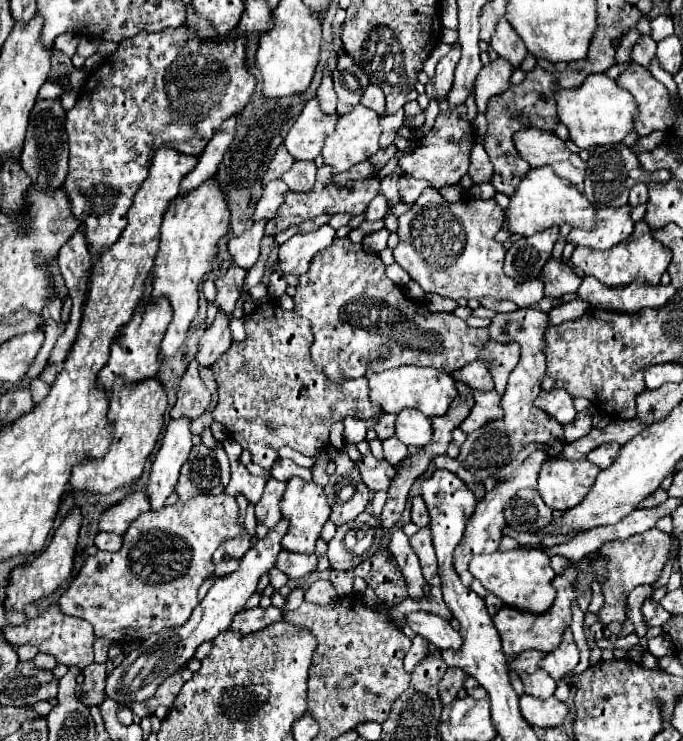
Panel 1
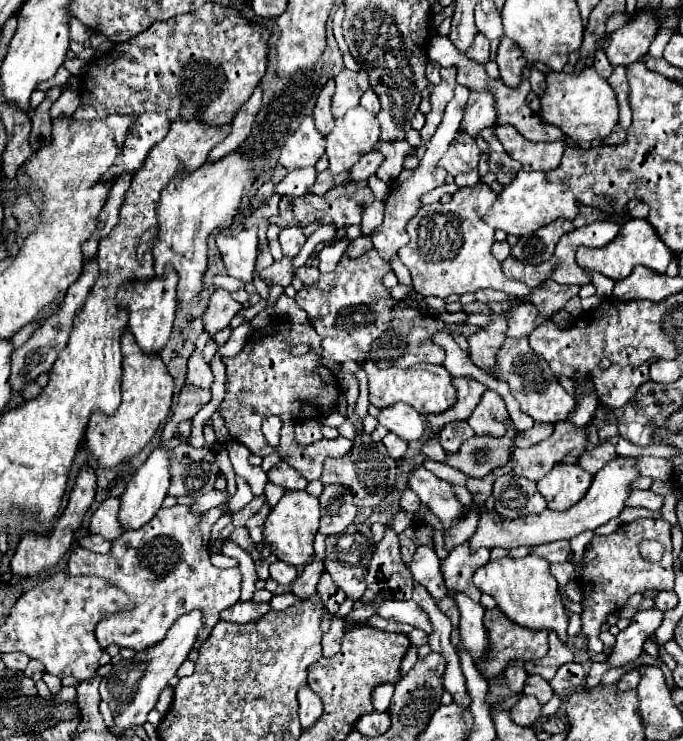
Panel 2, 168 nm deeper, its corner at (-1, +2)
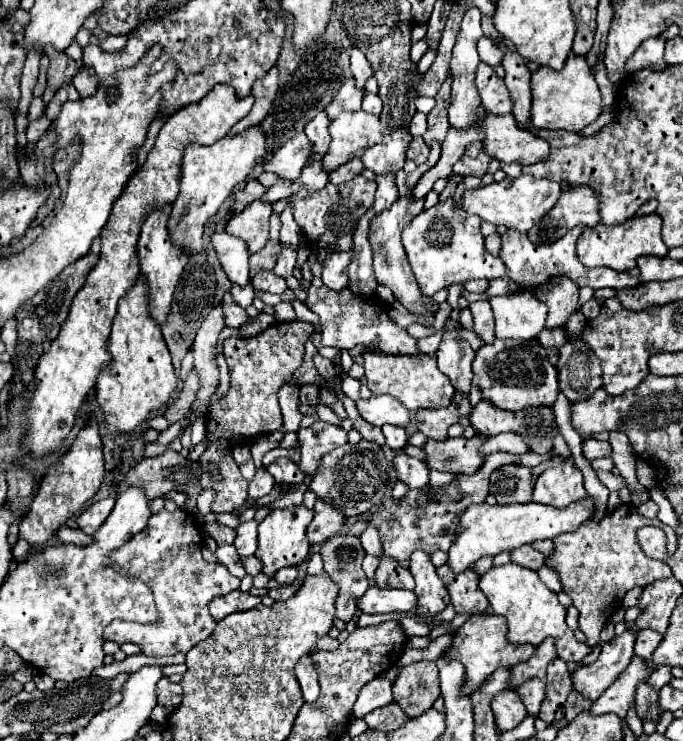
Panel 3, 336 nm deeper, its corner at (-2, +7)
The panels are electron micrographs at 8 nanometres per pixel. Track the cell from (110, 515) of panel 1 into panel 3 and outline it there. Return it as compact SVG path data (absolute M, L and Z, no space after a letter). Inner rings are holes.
M113 497L101 499L101 501L93 503L89 509L85 509L85 511L77 517L79 529L85 531L87 535L93 535L93 533L103 525L103 521L109 517L113 505L115 505L115 499L113 499Z

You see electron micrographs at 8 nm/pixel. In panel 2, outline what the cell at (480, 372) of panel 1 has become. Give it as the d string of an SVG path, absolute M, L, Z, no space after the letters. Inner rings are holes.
M460 376L460 378L452 378L452 384L456 388L456 404L454 408L450 408L448 412L440 414L440 416L428 416L430 428L436 432L438 428L442 428L448 422L454 420L466 420L468 414L472 414L472 410L476 408L480 396L486 392L486 386L476 382L472 376Z

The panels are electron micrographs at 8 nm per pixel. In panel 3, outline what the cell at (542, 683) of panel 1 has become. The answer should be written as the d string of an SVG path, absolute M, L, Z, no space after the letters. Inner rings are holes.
M531 679L531 681L525 681L521 687L517 687L515 691L521 697L521 701L527 709L527 715L535 717L539 713L541 701L545 697L545 683L539 681L539 679Z

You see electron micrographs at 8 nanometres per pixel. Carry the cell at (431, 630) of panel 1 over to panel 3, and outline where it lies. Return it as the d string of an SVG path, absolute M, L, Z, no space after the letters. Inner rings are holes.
M371 585L363 597L357 599L357 609L363 613L391 613L401 611L407 613L415 607L417 597L413 591L401 591L401 589L379 589L377 585Z

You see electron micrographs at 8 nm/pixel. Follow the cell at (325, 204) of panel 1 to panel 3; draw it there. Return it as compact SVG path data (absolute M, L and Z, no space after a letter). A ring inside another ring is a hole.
M363 175L353 177L341 185L325 185L323 189L315 191L299 191L293 195L295 207L295 221L301 227L301 233L315 249L331 249L331 251L351 251L353 247L353 233L357 229L357 221L361 215L373 205L377 183L365 179Z

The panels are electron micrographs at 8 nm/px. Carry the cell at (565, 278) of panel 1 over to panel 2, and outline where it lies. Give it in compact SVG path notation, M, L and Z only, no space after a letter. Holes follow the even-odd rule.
M552 280L544 282L540 288L534 288L530 296L526 296L524 300L542 306L540 314L550 318L554 312L564 308L564 302L572 296L576 296L580 290L580 286L570 286L570 284L556 284Z

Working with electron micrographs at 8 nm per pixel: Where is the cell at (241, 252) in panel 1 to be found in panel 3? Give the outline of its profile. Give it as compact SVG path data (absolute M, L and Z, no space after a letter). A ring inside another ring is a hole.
M219 231L211 235L211 243L229 281L245 287L249 283L249 253L245 241L225 231Z

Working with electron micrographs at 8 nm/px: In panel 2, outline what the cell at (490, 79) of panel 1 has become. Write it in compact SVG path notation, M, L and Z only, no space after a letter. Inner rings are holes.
M484 88L482 92L472 92L468 106L464 110L460 130L470 134L472 138L476 138L482 132L482 128L496 124L496 108L494 106L496 106L496 102L492 98L492 90Z

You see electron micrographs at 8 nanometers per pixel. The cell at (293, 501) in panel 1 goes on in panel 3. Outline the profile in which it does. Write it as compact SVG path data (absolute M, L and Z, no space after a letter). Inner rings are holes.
M299 505L295 509L275 509L259 523L259 547L255 557L263 563L261 571L267 577L273 577L281 567L299 565L301 561L305 561L309 553L309 541L305 537L305 529L311 523L313 515L315 513L311 509L305 509L303 505Z

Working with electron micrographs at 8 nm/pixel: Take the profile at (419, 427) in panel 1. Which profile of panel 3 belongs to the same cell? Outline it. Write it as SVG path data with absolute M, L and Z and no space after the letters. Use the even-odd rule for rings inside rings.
M373 395L371 399L357 399L355 407L359 415L375 427L383 427L385 423L399 427L409 425L409 411L389 395L379 395L379 397Z

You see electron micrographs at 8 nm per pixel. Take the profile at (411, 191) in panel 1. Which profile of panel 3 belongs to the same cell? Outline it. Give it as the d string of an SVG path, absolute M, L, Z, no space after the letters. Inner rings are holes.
M433 143L431 153L429 153L429 161L427 161L425 165L419 165L413 173L407 175L407 195L401 197L401 199L397 199L389 211L383 211L381 215L373 217L371 227L369 227L369 243L371 243L371 249L373 249L373 267L375 267L375 277L377 277L377 281L379 281L381 285L389 287L389 289L393 291L395 299L397 299L403 307L407 307L407 311L409 311L411 315L417 317L417 323L421 323L421 325L425 325L425 327L431 327L431 325L433 325L435 313L439 311L439 305L435 303L435 305L427 307L427 305L423 303L423 293L421 293L421 289L419 289L419 285L417 285L417 281L415 281L415 277L413 277L413 271L411 271L411 267L409 267L405 249L403 249L403 245L401 245L401 231L403 231L405 225L409 225L409 221L411 221L417 213L423 211L423 199L413 201L413 199L411 199L411 191L413 191L413 185L419 181L421 173L425 173L429 167L433 167L433 165L439 161L439 153L441 153L441 145L439 145L439 143Z

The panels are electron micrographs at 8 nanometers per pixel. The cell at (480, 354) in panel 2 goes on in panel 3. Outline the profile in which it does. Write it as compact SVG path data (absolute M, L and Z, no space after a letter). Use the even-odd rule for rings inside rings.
M487 299L475 301L469 305L469 309L475 319L475 331L483 337L485 343L491 343L495 339L495 333L493 333L493 311L489 301Z

